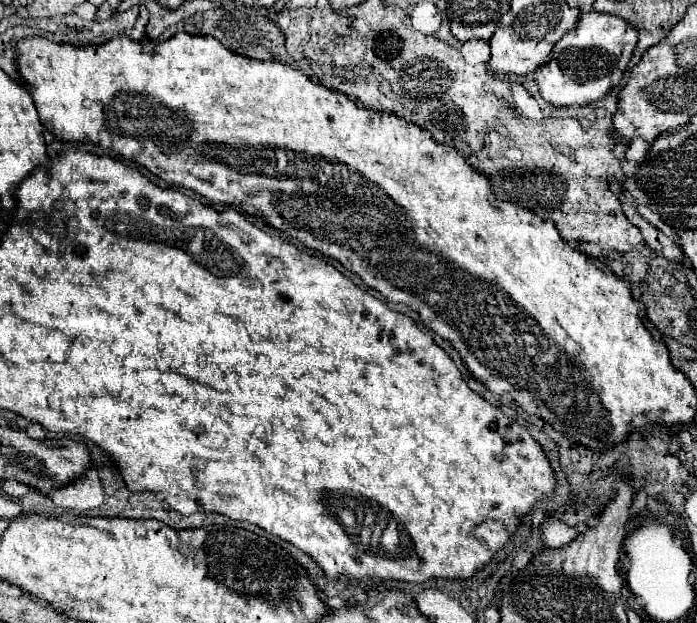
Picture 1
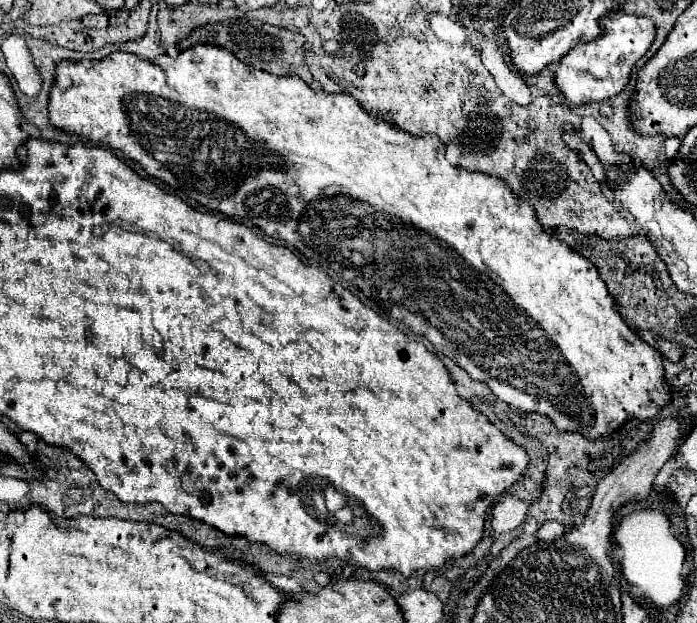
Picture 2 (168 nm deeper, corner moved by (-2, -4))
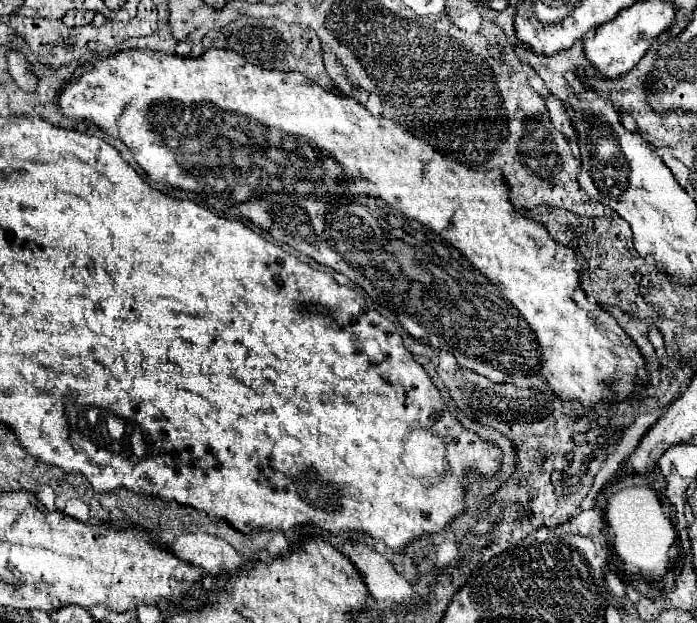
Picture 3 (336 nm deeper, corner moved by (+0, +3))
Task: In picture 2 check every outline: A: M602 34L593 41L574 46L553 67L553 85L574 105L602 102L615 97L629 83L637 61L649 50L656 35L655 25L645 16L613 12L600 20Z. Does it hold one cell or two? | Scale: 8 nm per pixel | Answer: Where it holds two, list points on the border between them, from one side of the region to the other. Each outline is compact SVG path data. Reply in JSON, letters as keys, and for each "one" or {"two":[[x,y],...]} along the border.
{"A":"one"}

